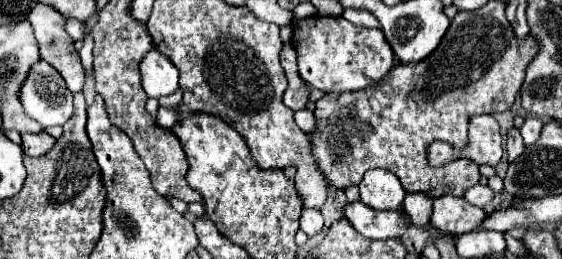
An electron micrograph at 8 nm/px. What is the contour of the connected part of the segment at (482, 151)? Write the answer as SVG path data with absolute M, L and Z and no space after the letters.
M492 115L470 117L470 143L462 149L462 157L470 157L478 165L496 165L502 157L502 137L498 121Z

